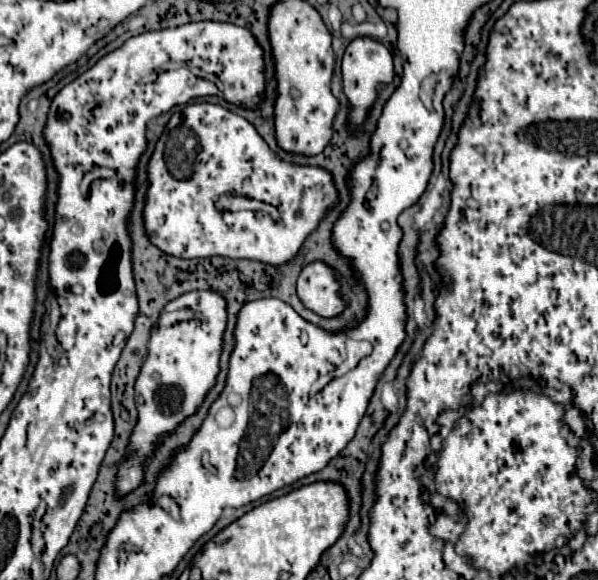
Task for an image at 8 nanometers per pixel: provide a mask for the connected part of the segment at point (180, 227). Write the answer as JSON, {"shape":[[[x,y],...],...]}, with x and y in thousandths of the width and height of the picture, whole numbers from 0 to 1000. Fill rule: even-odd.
{"shape":[[[351,176],[314,179],[311,186],[294,190],[284,200],[244,283],[244,293],[251,321],[244,328],[244,348],[237,362],[241,397],[247,403],[247,414],[261,428],[294,445],[378,441],[378,445],[415,445],[468,459],[495,441],[508,410],[532,391],[535,379],[565,348],[565,331],[559,324],[552,297],[525,286],[492,286],[468,276],[458,262],[452,262],[448,248],[405,200]],[[385,321],[398,338],[441,345],[465,355],[470,379],[455,383],[441,366],[365,369],[358,345],[365,334],[378,334]]]}

